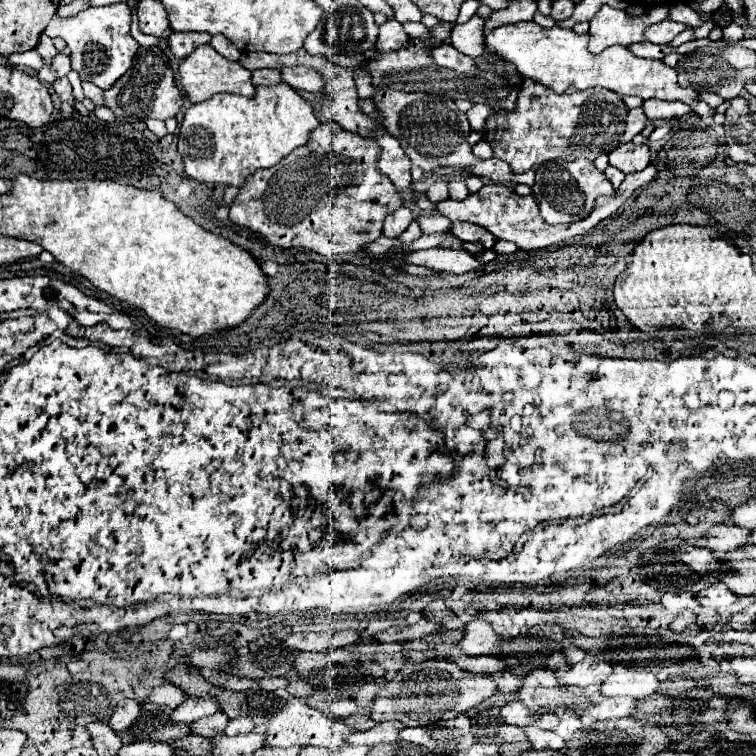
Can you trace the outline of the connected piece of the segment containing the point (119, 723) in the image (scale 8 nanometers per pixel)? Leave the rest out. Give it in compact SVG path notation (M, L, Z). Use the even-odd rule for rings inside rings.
M122 700L116 708L114 708L114 714L110 718L110 726L114 730L126 730L134 724L134 720L138 718L140 714L140 702L136 700Z

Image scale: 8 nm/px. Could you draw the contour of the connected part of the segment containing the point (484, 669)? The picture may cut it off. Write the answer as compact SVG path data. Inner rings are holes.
M460 654L454 662L468 672L480 672L480 674L492 674L498 670L506 670L506 662L500 656L466 656L466 654Z

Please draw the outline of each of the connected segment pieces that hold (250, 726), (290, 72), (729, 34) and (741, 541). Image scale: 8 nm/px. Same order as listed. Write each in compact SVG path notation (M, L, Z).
M232 718L232 722L228 724L228 730L226 734L228 736L238 736L238 734L248 734L256 728L256 724L252 722L252 718Z
M298 66L298 68L280 68L282 82L292 88L308 90L308 92L324 92L324 80L314 68Z
M734 20L732 24L728 24L724 28L724 38L728 38L728 40L742 40L744 38L744 22L742 20Z
M718 524L712 526L702 538L696 540L696 546L710 548L710 550L736 550L750 544L750 530L740 528L736 524Z

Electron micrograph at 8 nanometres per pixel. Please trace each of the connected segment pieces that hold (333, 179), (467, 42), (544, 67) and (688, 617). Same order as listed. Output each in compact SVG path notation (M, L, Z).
M322 122L318 128L314 128L310 132L310 138L308 138L308 144L296 148L294 152L290 152L290 156L286 156L284 160L280 160L276 166L268 168L268 170L256 170L248 180L246 184L240 188L240 192L236 194L236 198L232 200L230 204L230 220L234 224L240 224L240 226L246 226L254 232L260 232L264 238L268 238L270 244L274 246L282 246L282 248L306 248L306 250L314 250L314 252L320 252L320 254L326 254L326 256L332 256L332 254L344 254L344 252L358 252L362 246L374 242L378 236L382 236L382 224L384 224L384 218L392 212L396 212L400 206L402 206L402 198L398 194L398 190L394 188L394 184L388 180L388 176L384 176L378 168L378 156L380 156L380 146L376 144L376 140L364 140L364 136L360 134L354 134L354 132L346 132L344 128L340 128L336 122Z
M472 16L466 24L454 24L452 34L450 34L450 42L452 46L456 46L462 54L476 58L482 54L484 46L478 46L478 32L484 28L484 18L482 16Z
M516 22L494 28L486 36L486 48L504 58L508 64L516 66L522 78L536 80L540 84L546 84L554 92L562 94L568 86L576 86L578 90L602 86L608 88L620 96L634 94L642 100L658 98L658 100L680 100L688 104L696 114L700 114L702 122L712 126L714 114L700 100L700 94L692 88L680 88L676 80L676 70L668 68L662 60L650 60L650 58L638 58L624 46L610 46L602 50L600 54L592 54L588 50L588 34L576 34L572 28L542 28L536 22Z
M684 610L678 615L673 622L670 624L669 628L672 631L683 631L688 628L689 625L696 622L696 616L687 610Z

